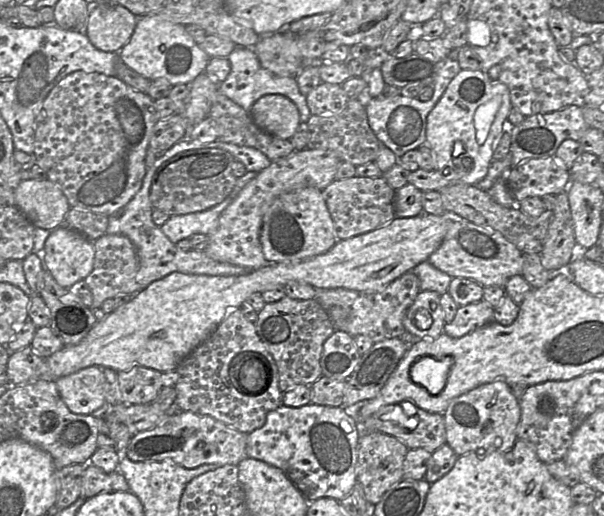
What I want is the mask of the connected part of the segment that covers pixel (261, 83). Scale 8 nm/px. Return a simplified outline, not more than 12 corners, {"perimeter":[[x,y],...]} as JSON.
{"perimeter":[[236,46],[219,92],[247,112],[264,95],[285,96],[300,121],[311,113],[294,77],[264,69],[252,48]]}

